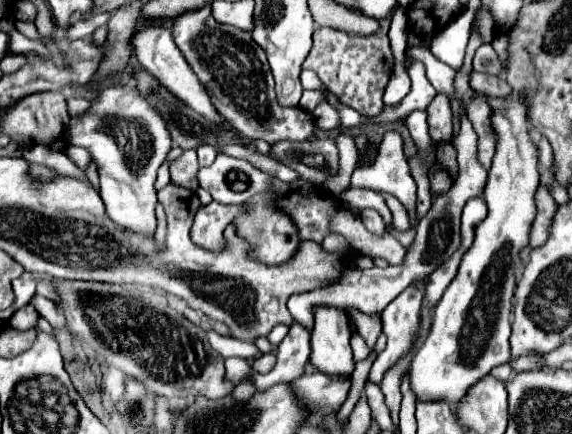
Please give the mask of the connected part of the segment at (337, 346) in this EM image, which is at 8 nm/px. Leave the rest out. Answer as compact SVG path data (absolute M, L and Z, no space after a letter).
M318 307L312 329L310 363L324 375L350 377L354 371L350 327L342 309Z

